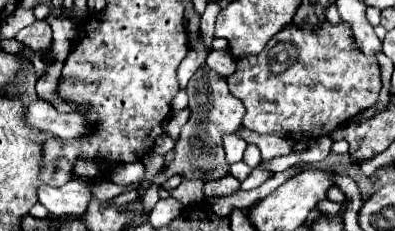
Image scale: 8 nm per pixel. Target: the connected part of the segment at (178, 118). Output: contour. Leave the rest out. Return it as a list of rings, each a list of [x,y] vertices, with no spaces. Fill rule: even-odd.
[[[185,107],[181,111],[171,111],[171,115],[167,117],[167,121],[163,123],[163,131],[177,143],[179,139],[179,133],[181,133],[181,127],[187,123],[187,117],[191,115],[191,109]]]

